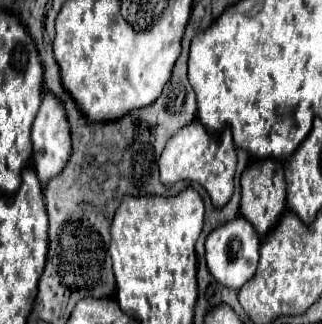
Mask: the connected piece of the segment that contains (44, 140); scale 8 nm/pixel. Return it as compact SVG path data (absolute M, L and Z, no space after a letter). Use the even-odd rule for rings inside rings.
M51 93L43 95L41 109L33 121L31 141L37 175L45 185L51 177L59 175L71 153L67 115L63 111L63 103L59 103Z

